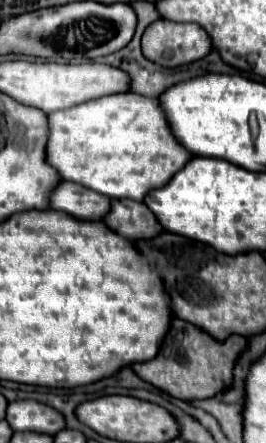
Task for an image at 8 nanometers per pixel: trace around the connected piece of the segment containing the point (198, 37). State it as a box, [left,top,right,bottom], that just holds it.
[141,19,211,67]

